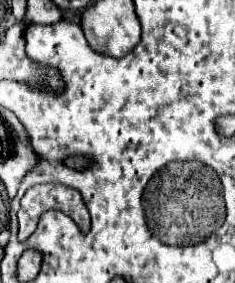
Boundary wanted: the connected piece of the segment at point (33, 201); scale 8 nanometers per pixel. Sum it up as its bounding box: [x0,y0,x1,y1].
[17,185,91,241]

